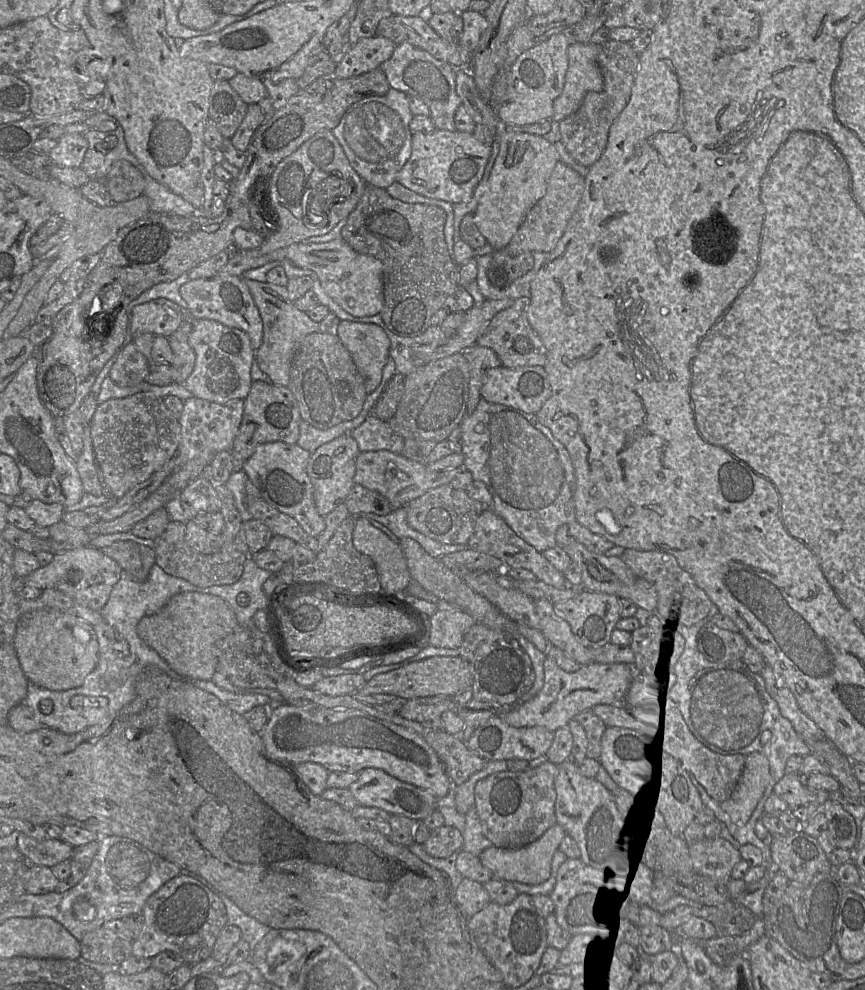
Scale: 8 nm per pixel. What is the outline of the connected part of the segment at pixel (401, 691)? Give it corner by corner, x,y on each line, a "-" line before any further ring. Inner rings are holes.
433,656
412,662
404,667
375,675
357,691
362,695
388,694
405,700
444,695
453,697
466,689
472,689
471,665
459,656

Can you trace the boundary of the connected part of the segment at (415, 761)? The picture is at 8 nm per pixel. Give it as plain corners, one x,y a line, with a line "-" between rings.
284,702
272,710
260,736
267,755
276,761
293,765
318,763
329,772
382,769
400,781
431,792
437,801
453,788
443,763
421,735
357,709
321,706
304,709

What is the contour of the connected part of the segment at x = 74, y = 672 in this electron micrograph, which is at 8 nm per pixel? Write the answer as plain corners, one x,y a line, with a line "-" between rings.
57,609
38,610
22,616
17,624
14,647
27,679
53,691
81,686
99,659
99,645
93,626

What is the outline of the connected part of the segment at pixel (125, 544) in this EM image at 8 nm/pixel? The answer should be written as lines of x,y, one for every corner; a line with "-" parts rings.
117,541
100,550
136,582
144,582
155,564
154,549
133,541

